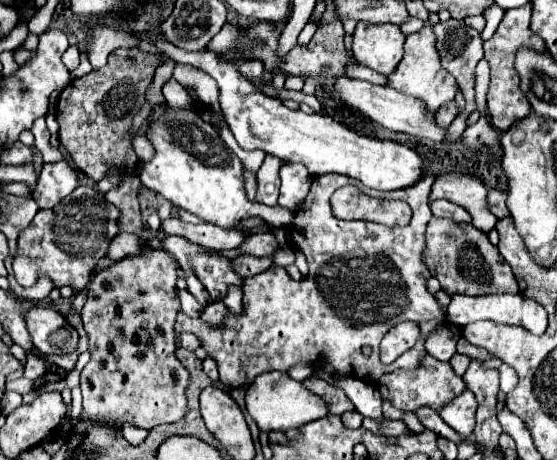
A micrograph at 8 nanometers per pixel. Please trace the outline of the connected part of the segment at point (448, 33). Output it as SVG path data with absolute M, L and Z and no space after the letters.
M448 19L448 21L438 21L436 25L432 25L432 31L436 35L436 49L440 51L440 61L442 61L442 67L454 75L454 79L458 81L460 85L460 91L466 99L466 109L452 121L452 125L448 127L448 139L446 143L452 145L466 129L466 117L476 109L476 103L474 103L474 67L476 63L484 57L482 53L482 39L480 39L480 33L474 31L472 27L468 27L464 21L458 21L458 19Z

